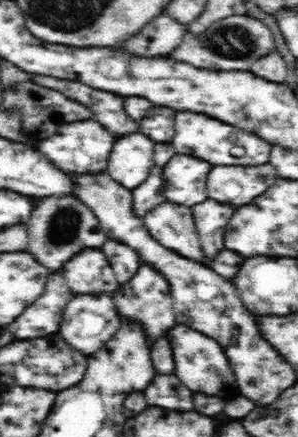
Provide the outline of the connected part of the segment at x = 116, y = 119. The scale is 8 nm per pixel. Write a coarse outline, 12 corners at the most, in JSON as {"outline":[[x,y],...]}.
{"outline":[[39,74],[32,82],[83,103],[115,135],[139,131],[123,97]]}

